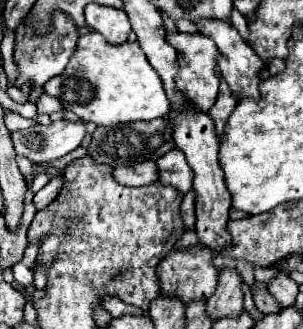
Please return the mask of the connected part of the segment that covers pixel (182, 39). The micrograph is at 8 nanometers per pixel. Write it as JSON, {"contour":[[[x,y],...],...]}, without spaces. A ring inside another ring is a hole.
{"contour":[[[167,31],[167,41],[177,51],[177,63],[179,63],[179,73],[175,77],[177,91],[183,93],[183,97],[191,105],[195,105],[197,111],[207,113],[215,103],[217,89],[219,89],[219,77],[215,75],[215,65],[217,65],[215,43],[205,35],[199,35],[199,33],[191,35],[191,33],[179,33],[179,31]]]}

